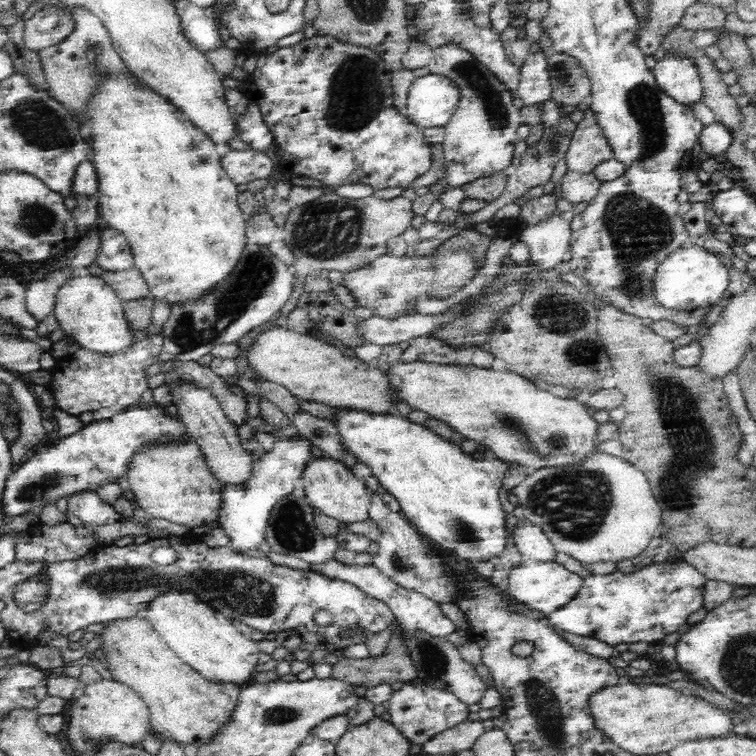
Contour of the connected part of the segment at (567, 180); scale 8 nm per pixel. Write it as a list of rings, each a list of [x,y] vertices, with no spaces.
[[[567,170],[560,183],[561,198],[570,204],[590,202],[602,186],[601,180],[593,174],[574,174]]]

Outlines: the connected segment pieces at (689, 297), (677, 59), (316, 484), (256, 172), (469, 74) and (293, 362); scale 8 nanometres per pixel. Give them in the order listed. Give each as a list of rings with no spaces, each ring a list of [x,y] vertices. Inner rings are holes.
[[[697,245],[673,250],[656,267],[651,282],[654,302],[664,310],[694,312],[700,308],[713,306],[727,291],[730,279],[728,268],[713,252]]]
[[[674,52],[651,65],[656,83],[669,97],[690,106],[703,98],[702,77],[692,57]]]
[[[330,457],[310,458],[305,463],[301,474],[305,498],[317,512],[324,512],[327,517],[337,519],[342,525],[362,522],[369,518],[369,506],[373,491],[364,483],[363,476],[340,460]]]
[[[232,150],[221,156],[222,166],[228,178],[236,185],[243,185],[267,178],[274,171],[275,162],[267,154],[255,150]]]
[[[454,45],[444,46],[433,52],[432,60],[428,64],[432,74],[451,78],[460,87],[461,99],[456,112],[445,126],[443,146],[443,162],[446,168],[446,179],[451,188],[464,186],[475,182],[478,178],[505,174],[514,160],[514,144],[519,141],[516,130],[522,126],[521,112],[512,105],[512,92],[500,79],[484,67],[474,56]]]
[[[280,312],[273,314],[268,319],[270,328],[260,330],[244,352],[246,364],[255,372],[256,377],[282,384],[294,397],[300,397],[303,402],[390,414],[390,407],[395,400],[389,394],[388,379],[375,363],[367,363],[356,356],[346,356],[339,348],[332,347],[309,333],[278,326],[278,318]]]

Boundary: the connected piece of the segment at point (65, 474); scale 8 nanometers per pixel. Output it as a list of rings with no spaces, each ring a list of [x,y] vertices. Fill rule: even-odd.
[[[138,402],[110,419],[92,421],[80,432],[42,448],[9,475],[1,496],[4,518],[11,520],[26,512],[36,512],[47,502],[54,503],[58,497],[67,498],[78,491],[93,490],[103,482],[118,482],[118,478],[125,476],[129,459],[140,444],[156,439],[179,439],[186,437],[185,432],[180,417],[166,417],[164,407],[155,402]]]

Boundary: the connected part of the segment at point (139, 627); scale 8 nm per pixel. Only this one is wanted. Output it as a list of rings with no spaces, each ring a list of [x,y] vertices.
[[[143,613],[108,621],[97,638],[97,648],[104,658],[102,662],[112,678],[131,686],[140,695],[149,710],[152,732],[161,738],[172,739],[184,746],[208,743],[238,702],[238,685],[212,681],[185,664],[161,634],[144,620]]]

